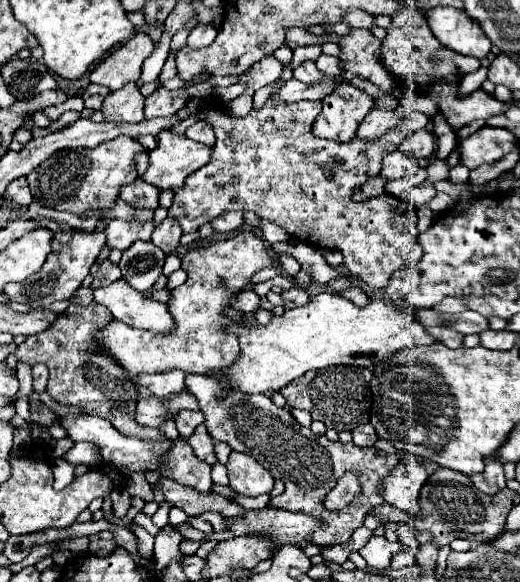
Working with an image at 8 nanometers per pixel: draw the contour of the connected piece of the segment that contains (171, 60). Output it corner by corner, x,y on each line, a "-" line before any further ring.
171,54
171,56
167,58
167,62
165,62
165,66
163,66
161,74
159,74
159,84
165,84
167,80
171,80
171,78
175,78
175,76
177,76
177,68
175,68
175,56

